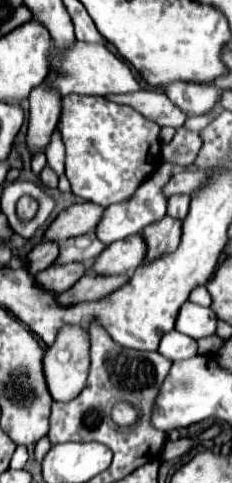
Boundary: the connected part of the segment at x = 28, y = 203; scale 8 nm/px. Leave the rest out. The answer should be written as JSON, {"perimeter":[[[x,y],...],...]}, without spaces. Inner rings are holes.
{"perimeter":[[[23,196],[23,198],[17,202],[17,216],[19,216],[21,222],[33,220],[35,214],[37,214],[37,210],[39,210],[39,204],[37,204],[37,200],[31,198],[31,196]]]}

